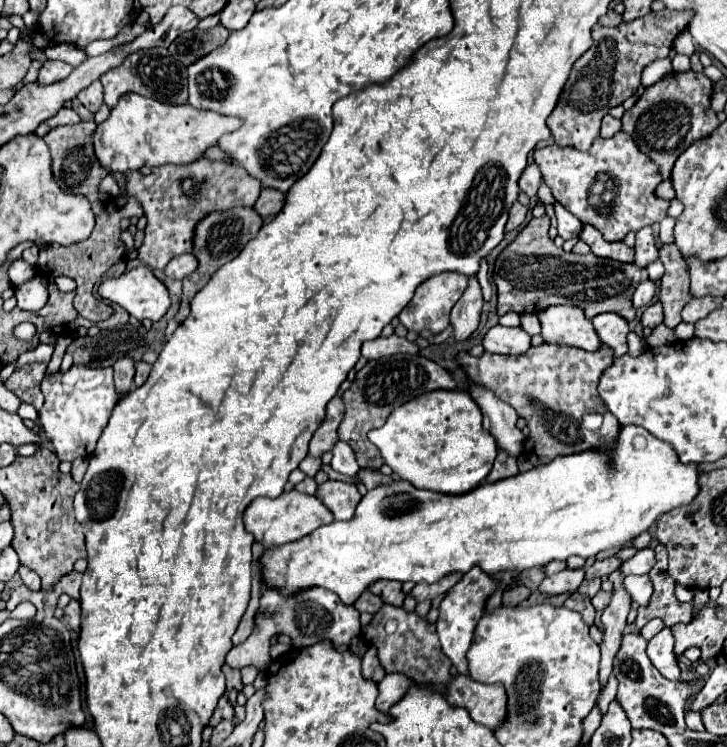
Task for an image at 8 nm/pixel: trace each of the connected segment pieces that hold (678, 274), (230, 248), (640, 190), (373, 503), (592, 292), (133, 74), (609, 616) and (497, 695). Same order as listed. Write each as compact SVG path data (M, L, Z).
M662 245L660 247L660 261L664 263L666 273L660 281L658 301L664 307L664 325L674 329L682 321L680 311L692 299L688 265L682 259L682 253L678 251L676 245Z
M234 207L228 211L212 211L204 219L198 221L198 227L194 229L194 249L192 249L192 255L198 259L198 269L184 279L182 303L180 303L180 311L176 315L178 321L184 321L188 317L190 299L208 283L212 273L218 267L232 261L246 247L246 243L256 237L262 223L264 223L264 219L254 211L254 207Z
M624 131L616 133L610 139L596 137L588 151L578 149L562 149L558 145L550 145L534 151L534 163L542 171L544 183L552 189L558 203L562 203L572 215L576 215L582 223L596 227L606 241L622 241L630 231L640 231L646 225L660 223L666 217L670 201L656 197L656 187L662 183L662 175L658 173L658 165L646 157L638 145L634 145L632 137Z
M624 425L610 453L586 451L558 457L552 463L538 465L506 481L496 481L494 485L480 485L464 495L414 489L408 481L376 487L362 497L350 521L324 525L302 541L266 547L260 557L262 583L266 589L282 591L282 595L298 595L312 587L324 587L334 591L344 605L354 605L356 599L380 579L434 583L446 573L468 573L472 567L480 567L484 573L506 569L522 573L524 569L546 565L556 559L566 561L570 555L588 559L602 549L626 545L642 531L648 531L662 513L688 505L696 495L696 465L682 465L672 445L656 439L646 429Z
M548 215L530 219L518 237L498 255L494 265L494 283L498 287L498 315L506 315L510 311L518 315L540 313L552 305L576 305L588 319L612 311L622 315L626 321L632 321L636 317L632 295L638 283L646 279L646 271L638 265L602 259L592 253L566 253L554 245L554 239L548 235L548 225Z
M144 49L138 53L132 53L130 57L126 57L126 61L102 75L102 85L104 85L104 103L112 109L118 99L126 93L138 93L142 97L148 99L156 99L168 105L182 105L188 101L188 73L184 65L178 65L176 61L172 61L172 55L168 49Z
M614 571L608 575L612 581L612 601L602 613L602 625L604 625L604 641L600 645L602 649L602 661L600 661L600 683L606 685L610 673L612 673L612 661L620 649L620 639L626 627L626 617L630 613L630 593L624 589L624 575L620 571Z
M458 675L452 679L452 683L446 687L446 699L454 707L468 709L470 717L492 729L500 729L506 721L506 689L504 685L484 685L470 677Z

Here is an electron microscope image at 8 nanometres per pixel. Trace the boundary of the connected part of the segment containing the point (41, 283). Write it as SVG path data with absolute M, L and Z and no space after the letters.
M36 273L30 281L16 287L18 307L22 310L38 312L48 301L48 275Z

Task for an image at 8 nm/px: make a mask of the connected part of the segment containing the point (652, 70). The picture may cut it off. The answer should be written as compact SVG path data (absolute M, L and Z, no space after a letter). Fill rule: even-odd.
M670 57L658 59L658 61L650 63L650 65L644 69L644 73L642 73L642 85L644 85L644 87L654 85L654 83L660 81L662 77L666 77L670 71L672 71L672 59L670 59Z

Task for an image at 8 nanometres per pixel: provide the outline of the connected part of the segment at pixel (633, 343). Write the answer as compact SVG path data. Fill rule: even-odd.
M630 331L630 335L628 335L628 347L630 347L630 355L632 357L638 357L640 353L644 353L646 351L646 341L642 339L642 337L638 337L634 331Z

